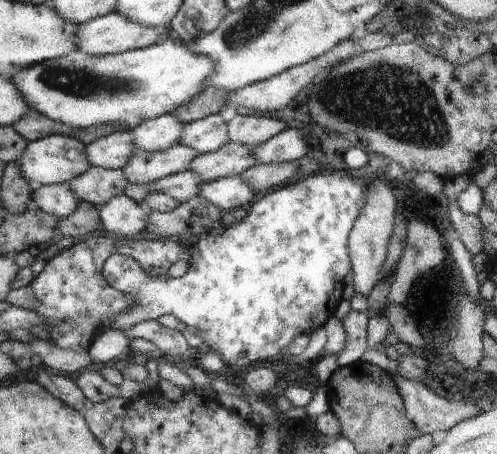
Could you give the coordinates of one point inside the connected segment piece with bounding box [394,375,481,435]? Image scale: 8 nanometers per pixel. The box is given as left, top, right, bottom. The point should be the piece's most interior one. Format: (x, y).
(430, 412)

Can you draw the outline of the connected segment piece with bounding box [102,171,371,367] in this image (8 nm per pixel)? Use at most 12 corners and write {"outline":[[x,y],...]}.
{"outline":[[322,172],[256,197],[180,278],[116,253],[136,304],[228,366],[334,316],[370,183]]}

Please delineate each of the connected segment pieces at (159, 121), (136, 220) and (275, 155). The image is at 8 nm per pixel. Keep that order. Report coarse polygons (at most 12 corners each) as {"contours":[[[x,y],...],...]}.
{"contours":[[[172,114],[133,129],[139,149],[180,145],[186,123]],[[130,196],[100,208],[102,229],[132,237],[148,228],[150,211]],[[287,128],[254,147],[259,163],[289,163],[306,154],[298,130]]]}

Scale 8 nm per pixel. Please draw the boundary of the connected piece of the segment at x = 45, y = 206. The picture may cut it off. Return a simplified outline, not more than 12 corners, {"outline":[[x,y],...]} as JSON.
{"outline":[[66,184],[42,185],[34,200],[44,212],[60,219],[80,206]]}

